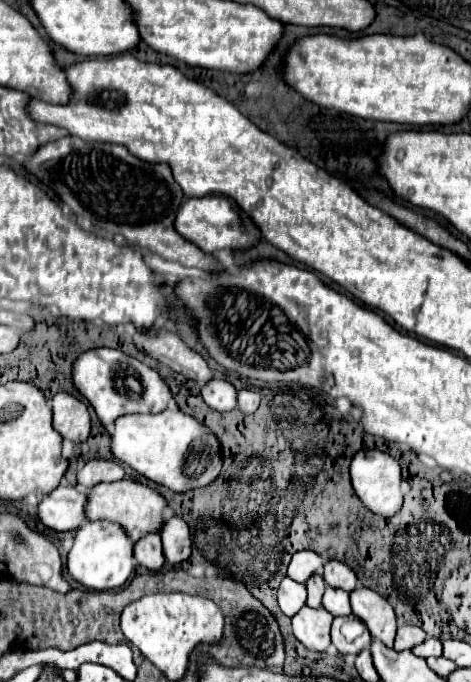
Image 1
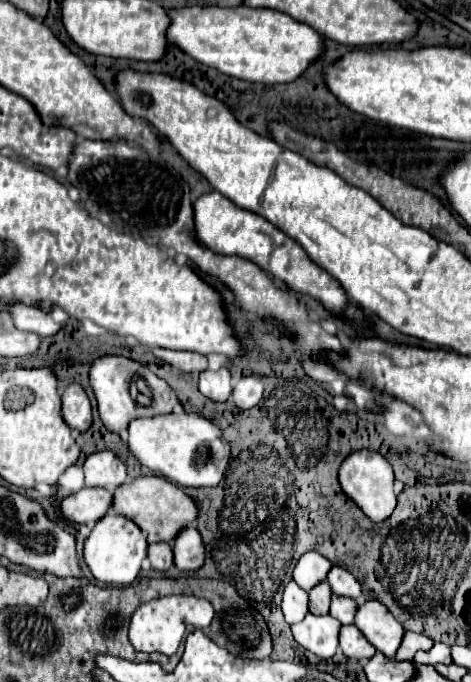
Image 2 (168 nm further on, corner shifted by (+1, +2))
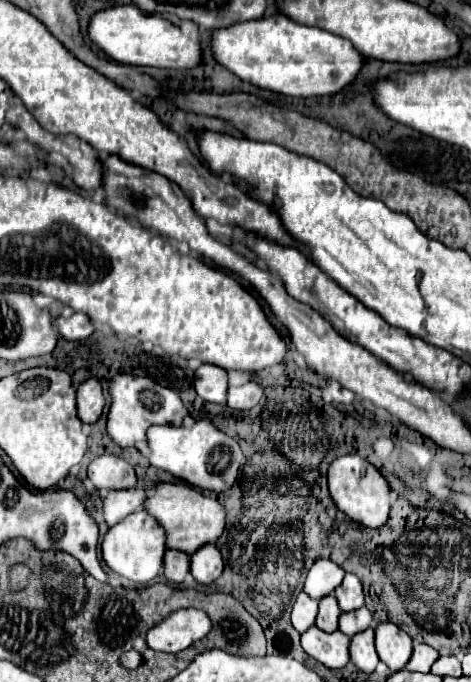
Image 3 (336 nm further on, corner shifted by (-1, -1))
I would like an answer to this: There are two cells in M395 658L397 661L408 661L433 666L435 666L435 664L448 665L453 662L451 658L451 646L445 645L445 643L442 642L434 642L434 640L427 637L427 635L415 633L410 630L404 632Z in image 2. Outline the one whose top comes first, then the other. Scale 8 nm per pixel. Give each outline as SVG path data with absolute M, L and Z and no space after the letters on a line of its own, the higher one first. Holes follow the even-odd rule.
M410 630L405 631L395 658L397 661L413 662L413 657L417 651L431 649L434 643L434 640L427 635Z
M435 642L431 649L419 650L413 657L413 662L427 665L452 663L451 646L442 642Z

